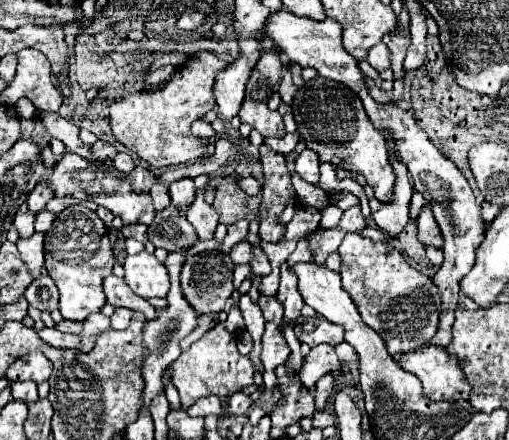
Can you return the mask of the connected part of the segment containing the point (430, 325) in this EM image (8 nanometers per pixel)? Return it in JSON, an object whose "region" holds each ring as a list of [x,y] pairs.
{"region":[[[347,234],[339,246],[341,284],[353,298],[359,314],[381,340],[391,356],[413,352],[427,344],[437,330],[441,314],[441,296],[431,278],[409,266],[403,254],[385,242],[373,242],[359,234]]]}

